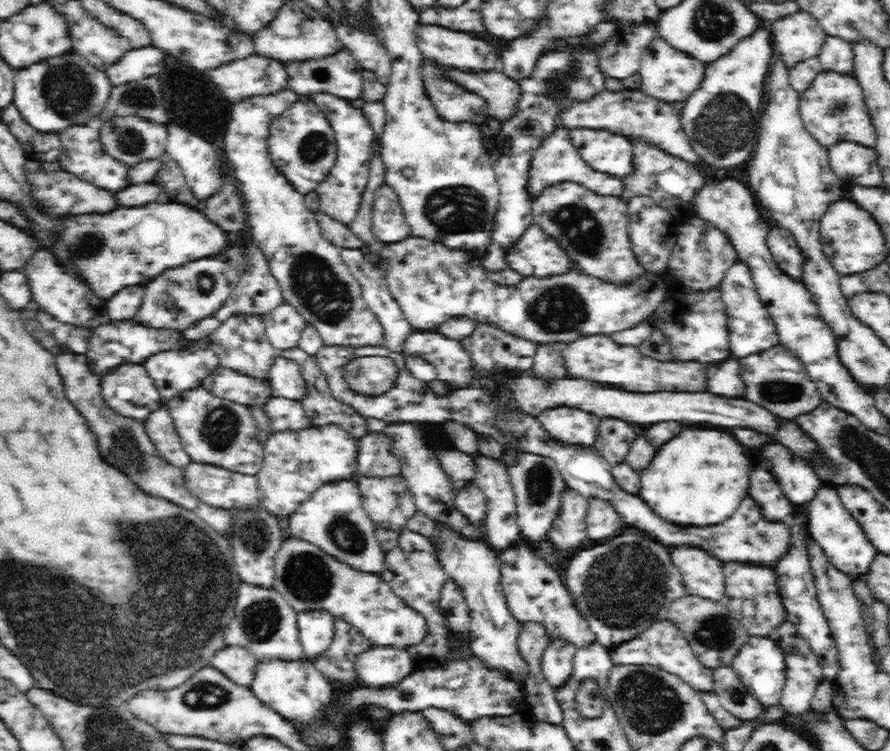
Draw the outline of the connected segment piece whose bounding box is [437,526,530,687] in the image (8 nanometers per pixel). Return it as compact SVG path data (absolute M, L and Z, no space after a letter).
M443 528L440 536L437 556L444 571L463 590L463 594L471 611L470 646L472 656L479 660L490 671L503 675L513 683L524 685L530 672L528 662L519 648L520 632L523 622L517 620L507 606L500 575L498 554L488 547L484 541L464 540L455 532Z

